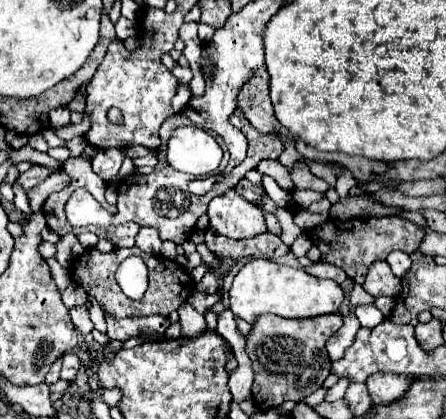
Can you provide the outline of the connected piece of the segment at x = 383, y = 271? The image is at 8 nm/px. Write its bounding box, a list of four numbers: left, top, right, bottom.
[363,262,401,298]

